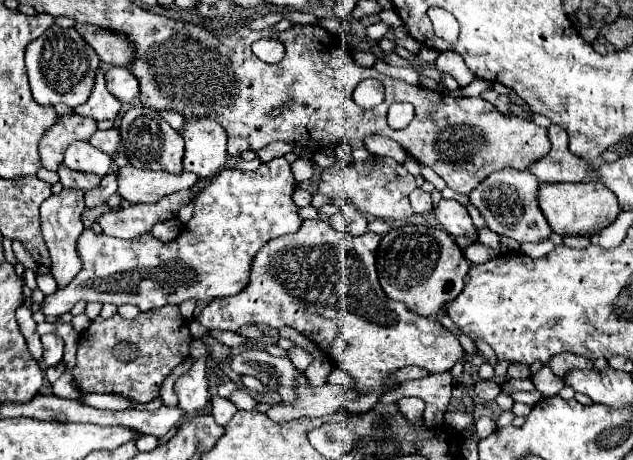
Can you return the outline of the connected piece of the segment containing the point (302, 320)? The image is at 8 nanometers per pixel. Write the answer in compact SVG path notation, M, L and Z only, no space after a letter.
M307 219L295 233L267 241L267 245L263 245L263 249L259 249L259 253L251 261L251 277L247 287L237 295L225 299L217 297L209 301L205 309L197 315L197 321L209 331L237 331L245 323L265 323L277 329L283 325L295 327L299 333L309 337L325 355L331 355L337 367L341 367L355 379L355 387L365 391L365 397L349 401L343 407L343 411L367 413L381 397L383 387L387 385L385 377L391 371L401 369L405 365L417 365L421 369L427 369L429 373L445 373L457 361L467 363L465 349L449 329L445 329L439 321L431 317L419 317L407 311L407 305L391 301L383 293L375 269L375 251L379 241L381 235L371 231L353 237L335 231L327 221Z

